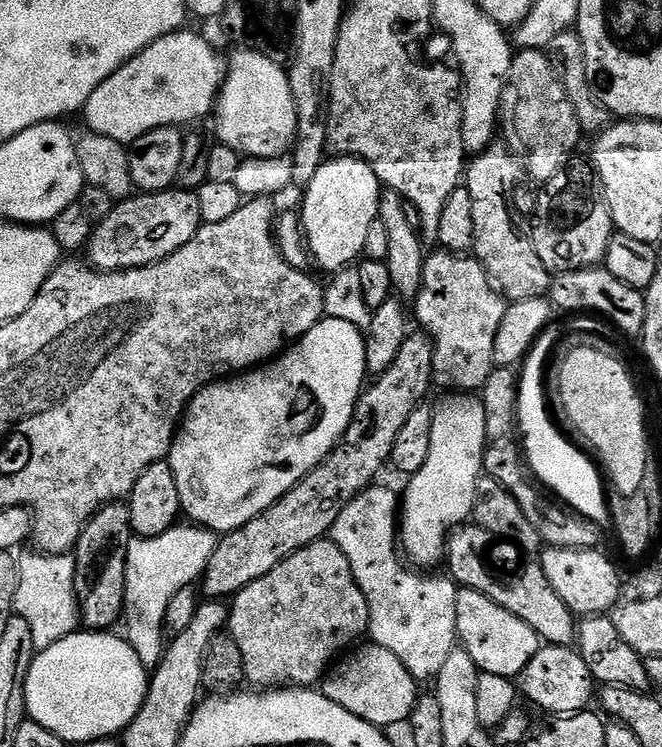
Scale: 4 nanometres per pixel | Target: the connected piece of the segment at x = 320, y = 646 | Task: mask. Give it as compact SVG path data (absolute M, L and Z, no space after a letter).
M330 538L290 554L290 558L278 562L270 574L262 574L258 582L250 582L250 586L246 586L230 600L227 631L242 652L245 681L260 690L289 686L311 688L319 685L340 656L339 652L343 648L351 649L356 644L355 640L360 635L363 637L367 630L366 594L362 594L354 578L354 570L350 570L350 562L346 562L346 554L342 554L342 550L338 550Z

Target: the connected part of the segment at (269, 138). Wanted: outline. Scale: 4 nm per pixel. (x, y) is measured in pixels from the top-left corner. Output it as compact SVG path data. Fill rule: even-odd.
M237 47L235 51L232 57L227 57L224 84L221 85L220 95L216 98L215 139L230 146L230 150L239 152L244 158L272 158L285 155L296 143L298 130L298 114L294 110L294 94L290 90L288 73L281 65L270 62L270 58L253 52L251 48Z

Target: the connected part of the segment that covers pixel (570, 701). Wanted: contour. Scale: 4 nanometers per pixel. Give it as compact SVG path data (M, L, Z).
M544 644L526 662L526 670L518 677L518 692L536 708L541 708L544 714L553 716L571 716L574 712L583 712L594 700L594 681L590 674L590 666L582 662L582 654L575 647L554 646Z

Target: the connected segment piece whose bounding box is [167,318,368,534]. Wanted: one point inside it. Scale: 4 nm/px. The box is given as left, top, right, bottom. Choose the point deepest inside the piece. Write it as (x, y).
(243, 442)

